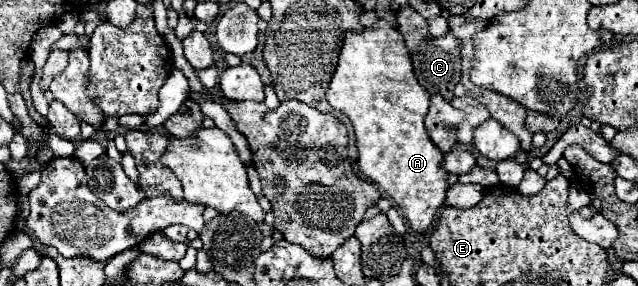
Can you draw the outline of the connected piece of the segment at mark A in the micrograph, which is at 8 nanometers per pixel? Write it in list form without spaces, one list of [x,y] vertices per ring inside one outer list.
[[[379,20],[371,28],[363,28],[363,32],[347,32],[343,38],[343,46],[339,52],[337,68],[331,78],[329,90],[327,90],[327,102],[349,116],[355,138],[357,138],[357,150],[359,150],[359,170],[377,184],[381,192],[387,194],[405,214],[411,228],[415,232],[425,232],[439,208],[445,202],[445,190],[447,190],[447,172],[441,168],[443,152],[435,148],[435,144],[429,140],[427,130],[423,126],[423,118],[429,108],[431,94],[417,82],[411,56],[405,48],[403,36],[393,28],[389,22]]]

